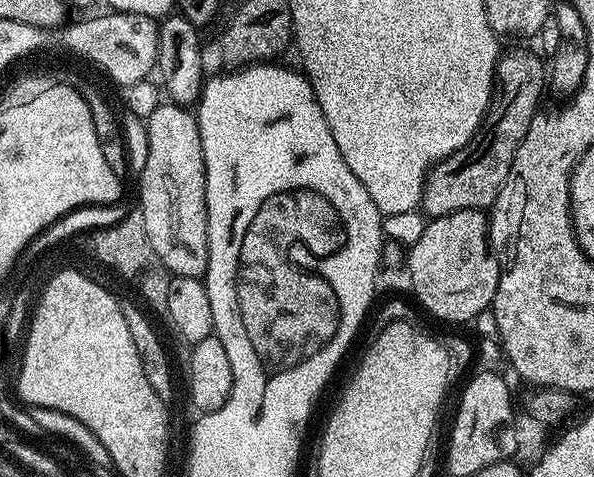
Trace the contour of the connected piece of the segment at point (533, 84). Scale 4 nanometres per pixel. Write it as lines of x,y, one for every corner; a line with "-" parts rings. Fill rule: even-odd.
505,51
501,55
499,62
496,63
496,83
492,102
488,105
488,113
484,115
484,121
480,124
480,129
476,131
475,138
466,146
462,146
462,150
438,161
428,171
428,176
424,180
424,199
422,201
422,212
425,212
425,217
445,216
467,208
488,210
495,204
498,194
505,188
508,176
512,173
512,163
516,157
518,146
522,142
522,138
526,138
526,130
530,130
530,122
541,107
540,95
544,92
544,84
546,88
545,61
535,51
533,52

